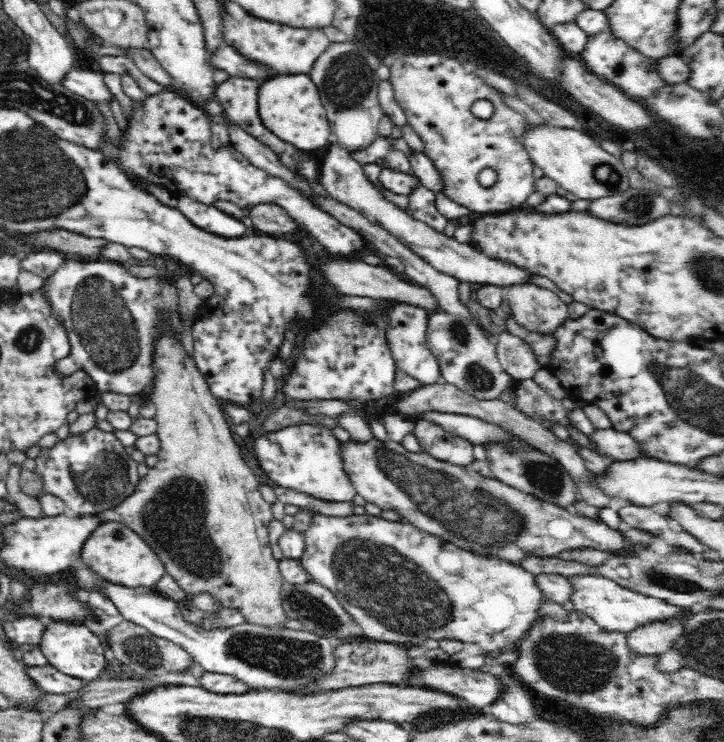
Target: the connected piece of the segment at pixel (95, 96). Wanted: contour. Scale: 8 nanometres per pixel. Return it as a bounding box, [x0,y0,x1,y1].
[64,67,116,106]

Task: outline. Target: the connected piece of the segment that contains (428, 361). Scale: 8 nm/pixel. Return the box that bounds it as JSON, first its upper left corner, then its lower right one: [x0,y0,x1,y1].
[382,299,440,385]

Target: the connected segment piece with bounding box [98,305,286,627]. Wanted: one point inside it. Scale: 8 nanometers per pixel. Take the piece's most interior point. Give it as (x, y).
(200, 508)

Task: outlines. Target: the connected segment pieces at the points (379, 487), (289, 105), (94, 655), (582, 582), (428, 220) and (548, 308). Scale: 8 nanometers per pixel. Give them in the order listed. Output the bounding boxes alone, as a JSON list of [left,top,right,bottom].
[[338,435,648,564],[259,76,333,153],[39,622,107,682],[565,571,685,632],[406,185,448,232],[504,283,569,334]]

